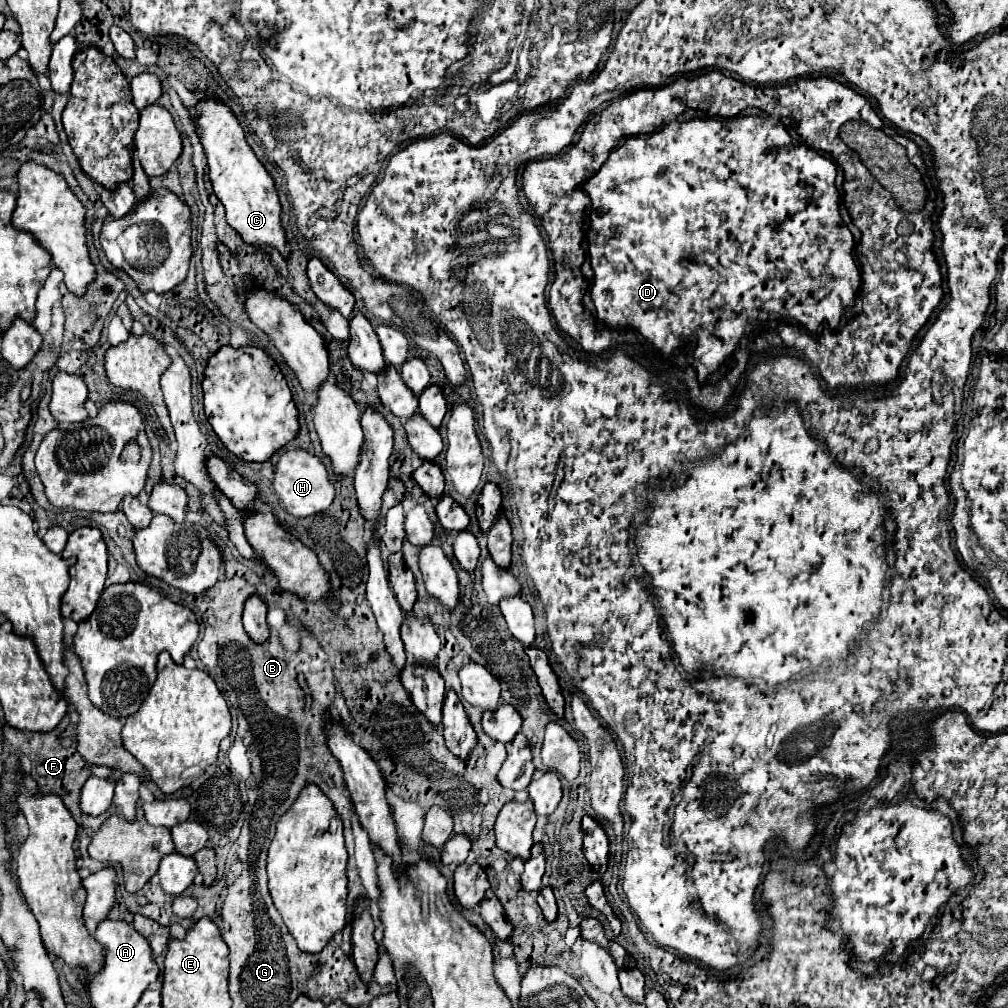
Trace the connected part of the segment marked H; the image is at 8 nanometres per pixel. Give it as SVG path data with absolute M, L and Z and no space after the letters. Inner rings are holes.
M291 449L281 455L281 459L275 467L273 489L275 489L275 495L279 497L283 509L287 513L291 513L293 517L309 517L319 511L325 511L335 497L335 489L329 483L323 461L305 449Z

